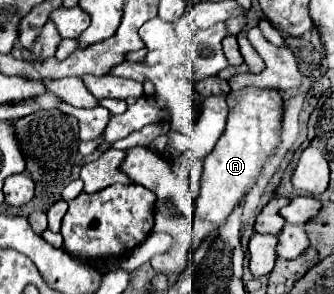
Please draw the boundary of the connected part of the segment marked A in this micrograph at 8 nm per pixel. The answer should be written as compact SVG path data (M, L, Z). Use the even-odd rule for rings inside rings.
M243 88L237 92L231 92L227 96L229 104L229 118L227 128L211 154L203 160L203 176L201 176L201 192L197 198L197 214L193 222L193 240L191 250L197 250L201 246L201 240L209 236L209 232L215 232L233 208L239 206L247 198L247 194L259 184L263 178L265 164L275 154L275 150L281 144L281 132L283 132L283 96L275 88Z

